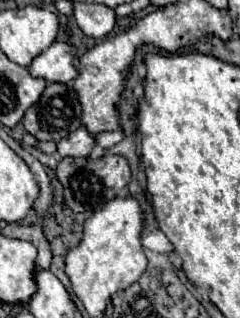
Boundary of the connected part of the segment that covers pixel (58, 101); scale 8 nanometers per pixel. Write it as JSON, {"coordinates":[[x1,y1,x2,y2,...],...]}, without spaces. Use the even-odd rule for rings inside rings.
{"coordinates":[[73,82,47,84,39,102,25,112,23,124,25,130,37,136,41,142,59,142,77,130,81,126,81,102,77,102]]}

